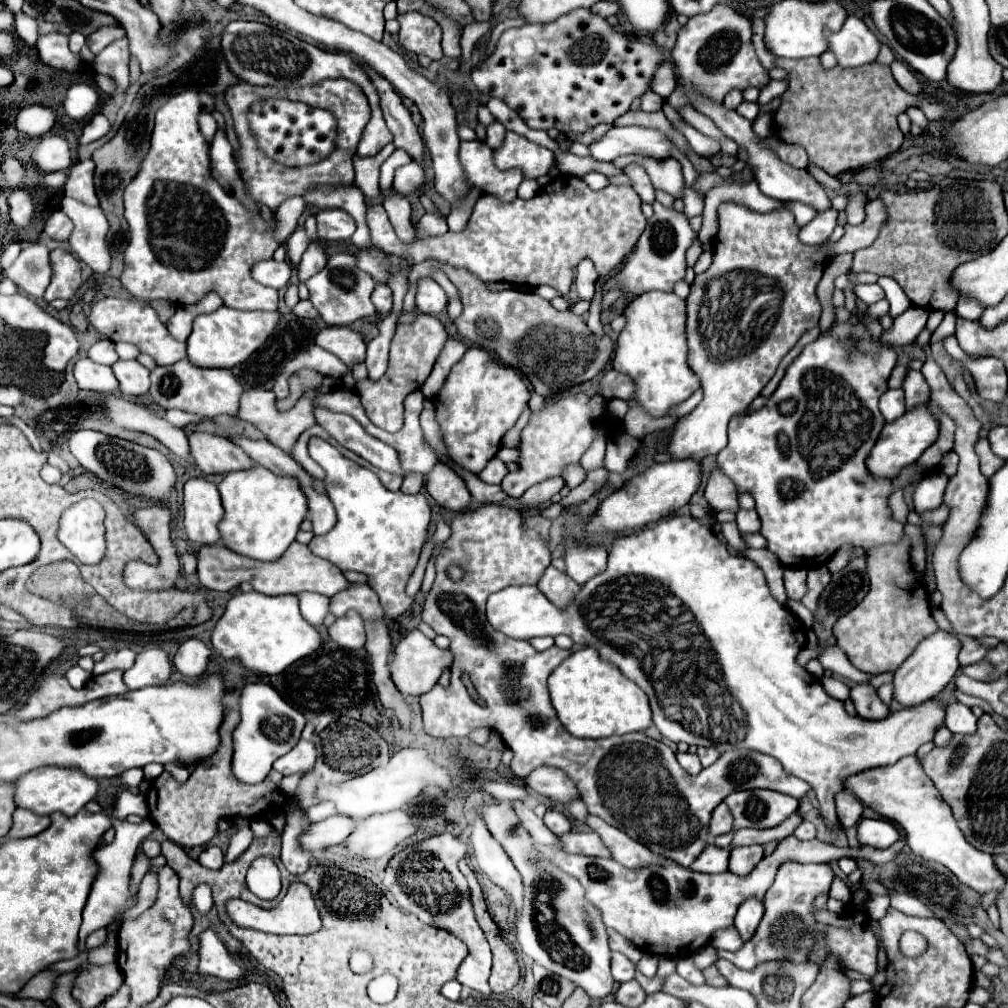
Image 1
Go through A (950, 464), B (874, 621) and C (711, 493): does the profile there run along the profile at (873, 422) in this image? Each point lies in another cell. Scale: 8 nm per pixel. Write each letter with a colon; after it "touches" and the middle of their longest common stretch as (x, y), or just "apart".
A: apart
B: touches (890, 545)
C: touches (728, 476)

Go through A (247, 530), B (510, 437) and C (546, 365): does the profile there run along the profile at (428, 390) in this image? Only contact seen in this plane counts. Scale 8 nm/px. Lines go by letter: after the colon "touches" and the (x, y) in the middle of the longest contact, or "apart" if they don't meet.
A: apart
B: apart
C: touches (463, 339)

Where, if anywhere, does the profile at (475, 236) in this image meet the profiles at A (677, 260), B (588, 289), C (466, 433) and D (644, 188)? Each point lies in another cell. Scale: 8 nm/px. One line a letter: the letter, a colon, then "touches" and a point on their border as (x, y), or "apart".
A: touches (640, 233)
B: touches (593, 265)
C: apart
D: touches (637, 194)

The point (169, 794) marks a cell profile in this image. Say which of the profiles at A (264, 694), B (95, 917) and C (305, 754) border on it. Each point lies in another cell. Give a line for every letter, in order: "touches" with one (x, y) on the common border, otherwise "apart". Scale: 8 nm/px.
A: touches (232, 753)
B: touches (153, 821)
C: touches (277, 772)

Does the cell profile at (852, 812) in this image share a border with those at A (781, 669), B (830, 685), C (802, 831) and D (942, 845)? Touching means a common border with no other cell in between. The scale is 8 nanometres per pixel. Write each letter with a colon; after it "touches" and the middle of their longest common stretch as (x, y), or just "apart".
A: touches (835, 809)
B: apart
C: apart
D: touches (854, 795)

